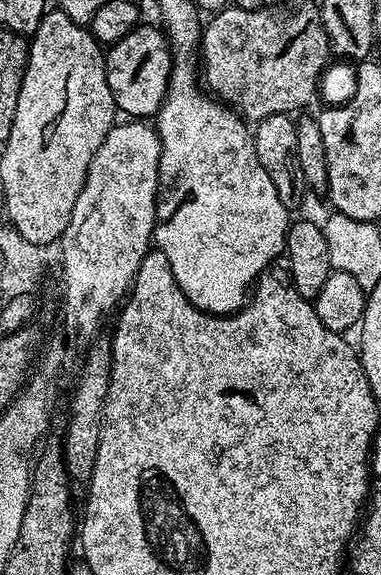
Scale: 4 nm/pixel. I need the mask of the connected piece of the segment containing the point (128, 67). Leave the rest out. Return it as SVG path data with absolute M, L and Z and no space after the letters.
M141 25L131 31L122 41L107 48L104 68L110 85L110 93L116 102L117 112L128 117L152 117L164 102L164 92L168 89L168 72L174 60L168 40L161 28Z

